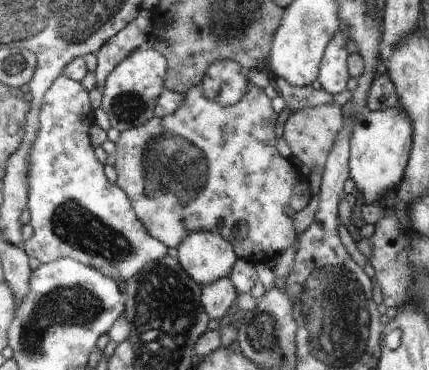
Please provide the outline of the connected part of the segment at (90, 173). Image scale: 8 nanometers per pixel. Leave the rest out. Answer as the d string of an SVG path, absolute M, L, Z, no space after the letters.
M62 75L49 90L41 112L40 134L30 159L29 210L34 235L26 242L25 250L43 264L70 257L100 269L114 280L127 281L149 261L159 261L168 255L168 248L144 228L125 190L117 182L109 182L105 174L106 164L97 158L96 147L91 140L91 126L96 124L95 112L91 92L81 82Z

